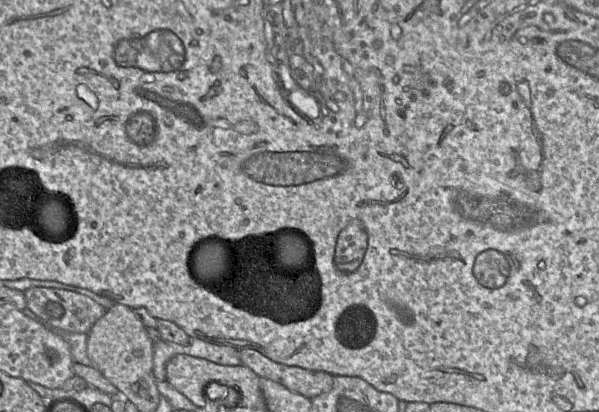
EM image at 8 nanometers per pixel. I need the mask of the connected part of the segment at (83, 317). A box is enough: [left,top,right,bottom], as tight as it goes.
[24,287,107,334]

